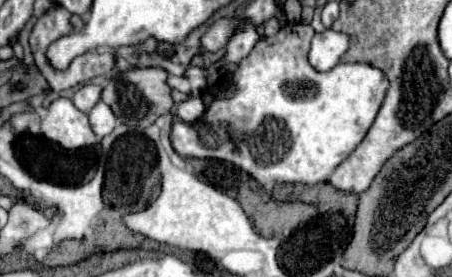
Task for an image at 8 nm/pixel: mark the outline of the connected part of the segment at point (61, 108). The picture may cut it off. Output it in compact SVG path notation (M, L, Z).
M63 97L51 101L39 125L43 135L49 141L61 145L63 149L81 149L97 143L97 137L91 131L87 115Z

